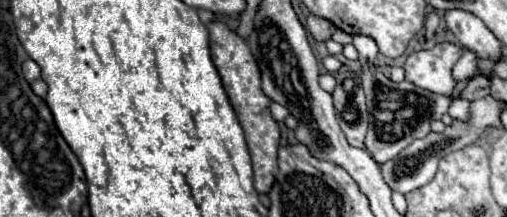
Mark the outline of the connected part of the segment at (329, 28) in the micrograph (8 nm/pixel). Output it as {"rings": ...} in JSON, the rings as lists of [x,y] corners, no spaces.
{"rings":[[[308,16],[306,26],[308,26],[310,34],[314,36],[314,40],[318,40],[318,42],[326,42],[332,36],[332,32],[336,30],[336,26],[332,22],[328,22],[326,18],[318,18],[318,16]]]}

